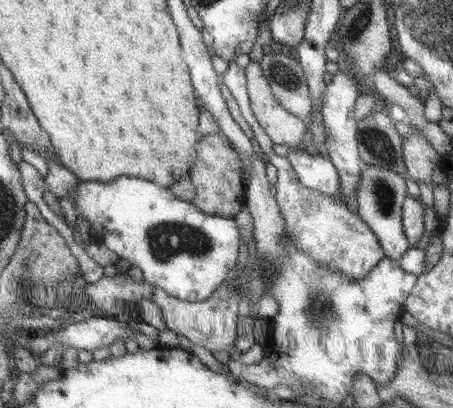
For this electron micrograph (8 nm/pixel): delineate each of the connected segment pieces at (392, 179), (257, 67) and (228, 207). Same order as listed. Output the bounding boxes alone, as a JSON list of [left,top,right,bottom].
[[356,166,411,261],[245,60,304,147],[189,133,246,218]]

